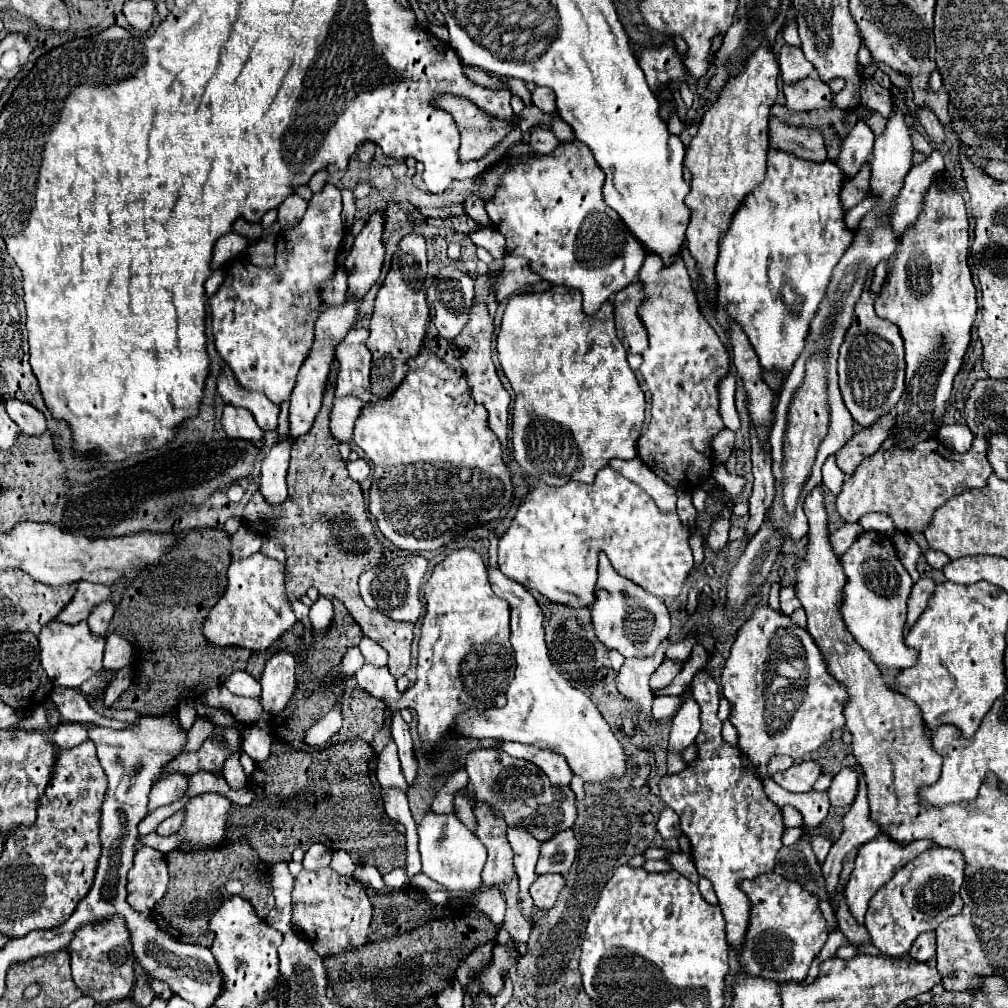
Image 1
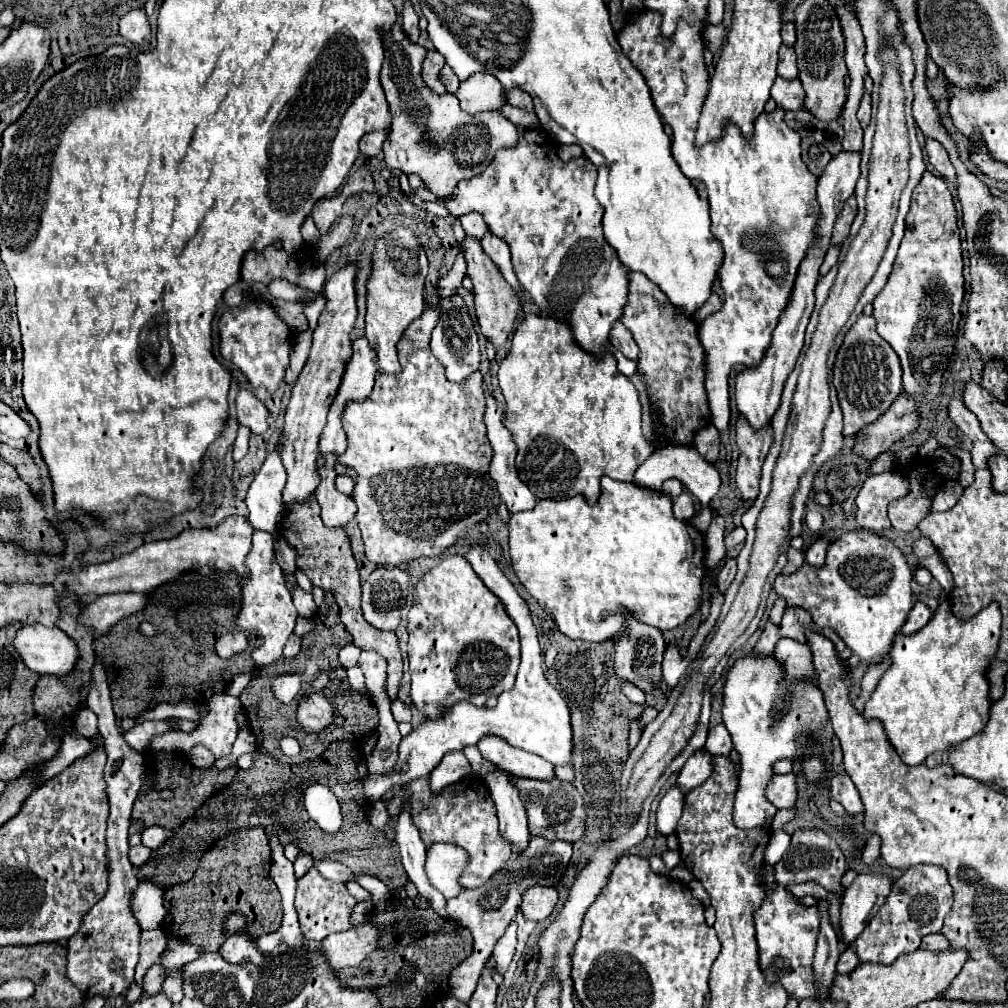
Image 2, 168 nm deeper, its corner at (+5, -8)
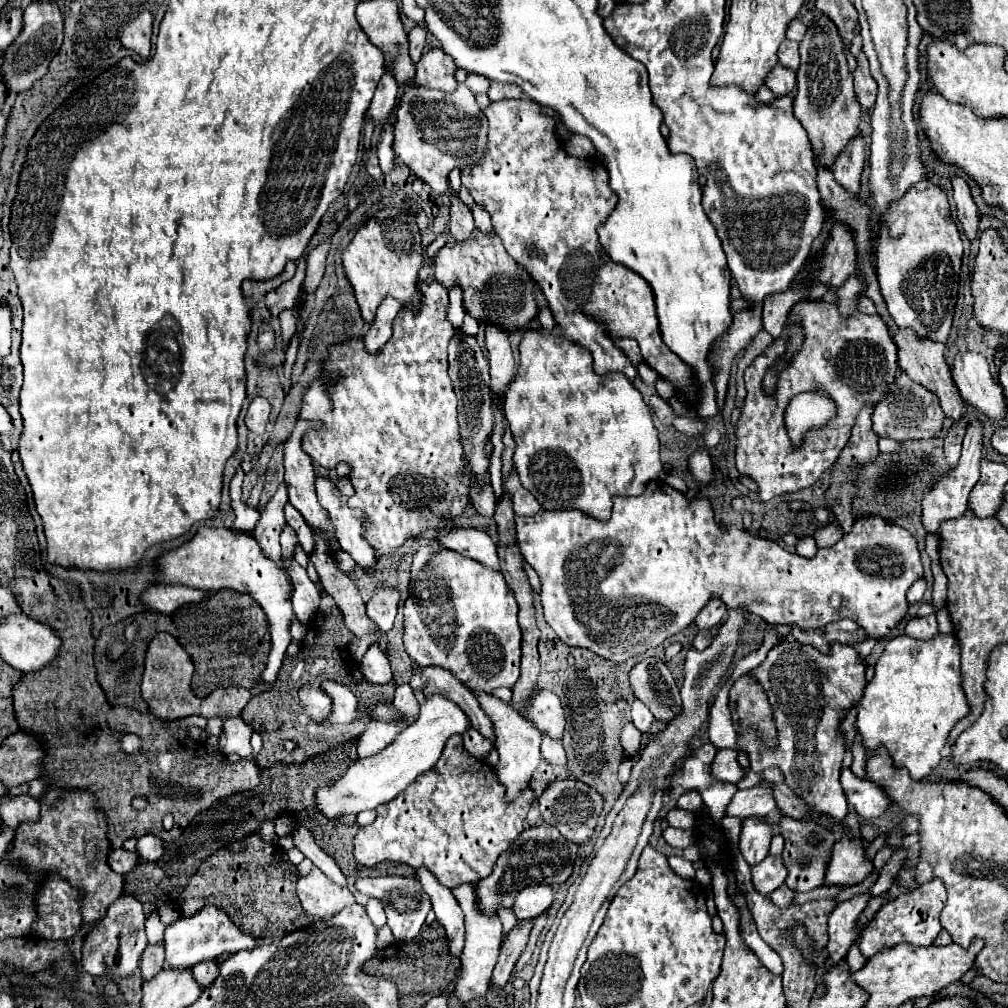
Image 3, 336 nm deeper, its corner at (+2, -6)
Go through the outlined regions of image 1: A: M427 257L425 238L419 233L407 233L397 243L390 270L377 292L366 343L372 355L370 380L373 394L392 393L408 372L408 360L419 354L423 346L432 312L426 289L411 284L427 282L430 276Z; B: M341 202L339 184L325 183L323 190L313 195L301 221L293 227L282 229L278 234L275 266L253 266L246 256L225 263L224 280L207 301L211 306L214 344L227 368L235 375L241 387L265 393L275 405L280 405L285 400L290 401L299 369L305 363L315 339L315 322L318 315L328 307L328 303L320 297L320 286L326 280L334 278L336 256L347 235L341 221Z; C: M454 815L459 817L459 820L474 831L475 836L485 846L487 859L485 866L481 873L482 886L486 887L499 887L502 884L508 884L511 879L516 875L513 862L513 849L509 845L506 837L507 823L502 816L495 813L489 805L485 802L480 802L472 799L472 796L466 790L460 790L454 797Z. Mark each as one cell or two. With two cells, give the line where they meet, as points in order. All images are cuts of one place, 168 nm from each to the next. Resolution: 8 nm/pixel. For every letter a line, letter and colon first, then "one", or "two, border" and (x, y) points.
A: one
B: one
C: two, border (475, 800), (472, 805), (472, 812), (475, 818), (474, 830)

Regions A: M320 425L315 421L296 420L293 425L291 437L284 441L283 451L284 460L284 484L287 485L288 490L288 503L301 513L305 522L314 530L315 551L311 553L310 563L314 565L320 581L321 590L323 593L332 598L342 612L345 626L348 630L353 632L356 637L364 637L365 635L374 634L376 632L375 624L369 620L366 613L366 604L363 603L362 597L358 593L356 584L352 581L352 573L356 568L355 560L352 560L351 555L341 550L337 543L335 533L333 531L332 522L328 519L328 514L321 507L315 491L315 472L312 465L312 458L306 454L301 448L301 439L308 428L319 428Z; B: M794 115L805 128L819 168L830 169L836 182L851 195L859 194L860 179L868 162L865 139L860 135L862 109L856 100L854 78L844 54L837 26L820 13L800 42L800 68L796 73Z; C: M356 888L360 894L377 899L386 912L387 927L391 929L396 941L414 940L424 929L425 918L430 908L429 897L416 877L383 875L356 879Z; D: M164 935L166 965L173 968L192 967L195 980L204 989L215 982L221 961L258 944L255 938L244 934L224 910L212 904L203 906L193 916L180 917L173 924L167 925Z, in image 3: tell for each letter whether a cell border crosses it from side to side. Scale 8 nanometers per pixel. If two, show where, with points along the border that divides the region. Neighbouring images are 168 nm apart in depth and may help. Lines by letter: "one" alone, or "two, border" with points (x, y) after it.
A: two, border (314, 531), (323, 534), (327, 550), (332, 555), (334, 562), (350, 576)
B: two, border (859, 135), (856, 135), (843, 148), (836, 156), (830, 168)
C: one
D: two, border (221, 960), (219, 958), (203, 959), (191, 966)

